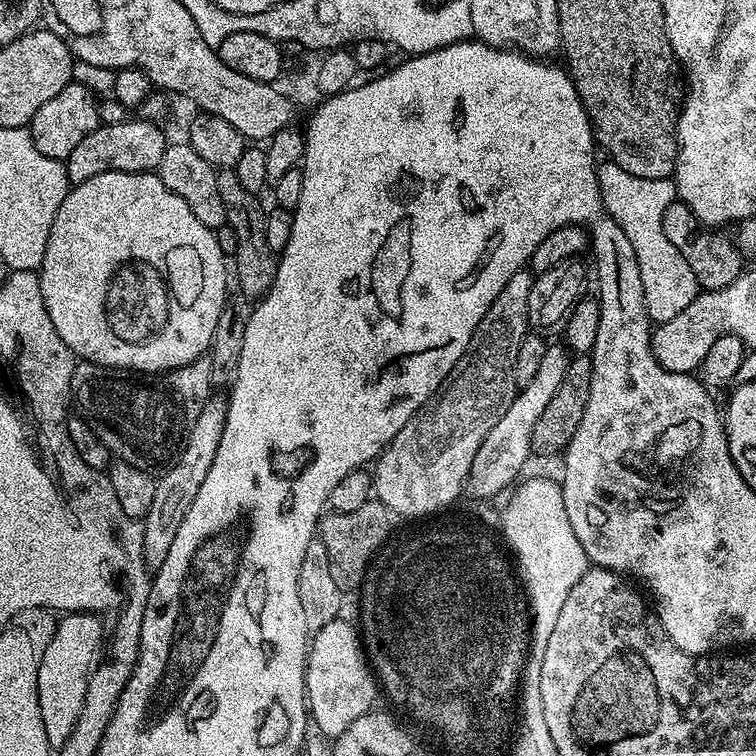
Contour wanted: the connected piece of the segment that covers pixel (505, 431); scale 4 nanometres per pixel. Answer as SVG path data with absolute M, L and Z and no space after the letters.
M563 343L548 344L546 354L542 354L542 363L534 373L534 378L530 378L530 382L522 385L516 393L510 410L506 410L506 414L498 418L494 430L490 430L486 438L482 438L482 446L478 446L478 454L474 454L474 462L470 466L466 485L467 495L477 496L476 500L480 502L489 501L502 490L513 487L521 479L520 471L523 470L528 456L533 455L534 426L538 423L542 410L546 410L550 398L554 398L554 390L558 390L558 385L562 382L562 374L566 374L569 359L570 353Z

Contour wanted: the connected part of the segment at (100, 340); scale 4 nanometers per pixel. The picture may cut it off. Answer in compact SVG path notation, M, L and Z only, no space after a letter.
M107 172L69 189L50 227L45 258L42 259L38 273L50 322L54 322L54 330L58 330L62 342L70 346L77 358L90 364L101 364L104 368L123 368L133 374L159 374L186 366L211 349L215 327L226 307L224 299L228 296L228 280L230 284L230 268L224 263L226 257L218 246L215 231L202 226L202 222L194 218L190 206L186 206L178 194L166 190L159 176L152 172Z

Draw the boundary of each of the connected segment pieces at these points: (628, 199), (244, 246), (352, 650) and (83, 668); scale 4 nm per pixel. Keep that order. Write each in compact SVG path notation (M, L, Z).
M611 162L601 163L598 175L607 215L622 226L626 238L630 238L630 246L634 246L634 254L638 254L638 270L642 270L642 290L648 315L656 324L665 324L674 318L674 314L682 314L682 310L686 310L686 306L690 306L698 295L690 262L686 262L678 246L666 238L664 229L666 210L677 199L675 183L671 179L638 178L638 174L630 174L622 170L622 166Z
M217 171L218 194L222 194L222 203L226 206L227 227L234 230L236 239L236 254L234 257L234 280L240 283L244 292L249 292L252 298L259 298L270 290L276 273L278 254L270 250L266 242L265 209L260 209L257 193L246 190L242 182L238 182L235 171Z
M337 618L326 622L322 630L314 633L308 645L308 665L304 671L304 694L311 723L316 724L318 730L322 730L322 734L326 734L329 738L335 738L350 730L351 724L358 722L362 714L373 711L375 704L372 703L376 700L376 692L378 696L378 680L364 651L362 633L353 621L351 624L344 619Z
M70 612L57 620L60 621L57 622L48 645L44 650L42 648L38 656L38 703L42 706L42 721L52 750L59 750L70 738L86 702L88 683L106 644L106 624L104 628L100 621L103 619L99 615Z

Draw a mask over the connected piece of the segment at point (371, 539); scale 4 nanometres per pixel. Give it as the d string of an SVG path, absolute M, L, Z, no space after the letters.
M375 498L368 500L366 506L358 506L358 510L350 510L350 514L329 511L321 519L318 539L326 546L326 554L330 554L330 574L340 589L359 589L363 585L364 576L376 559L377 552L393 539L392 520L393 512Z

